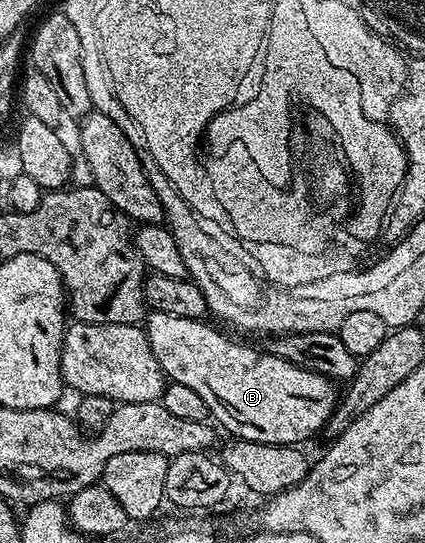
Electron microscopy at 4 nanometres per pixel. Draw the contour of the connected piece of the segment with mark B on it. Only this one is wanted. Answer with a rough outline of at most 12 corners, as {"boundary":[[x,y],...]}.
{"boundary":[[151,311],[147,340],[170,382],[245,442],[303,445],[336,384]]}

